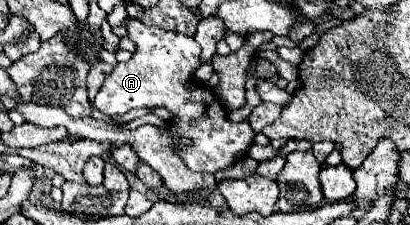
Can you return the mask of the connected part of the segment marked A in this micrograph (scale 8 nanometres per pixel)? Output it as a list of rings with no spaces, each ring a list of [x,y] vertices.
[[[134,18],[128,20],[128,38],[136,42],[138,50],[128,62],[118,62],[108,74],[94,100],[98,110],[108,112],[108,106],[164,106],[174,112],[174,122],[170,122],[168,130],[180,142],[178,152],[194,172],[214,174],[226,170],[238,160],[238,154],[246,154],[254,142],[250,124],[230,122],[218,98],[192,80],[200,60],[200,44],[194,38],[158,26],[144,26]]]

